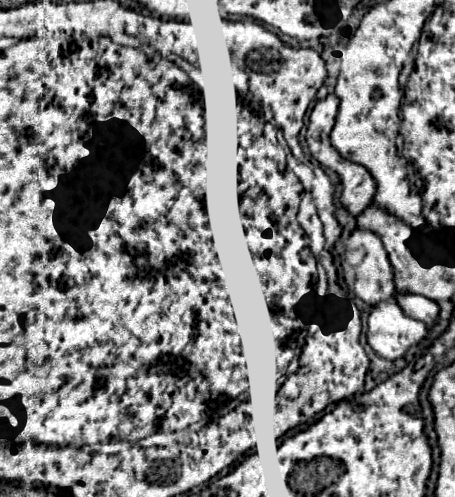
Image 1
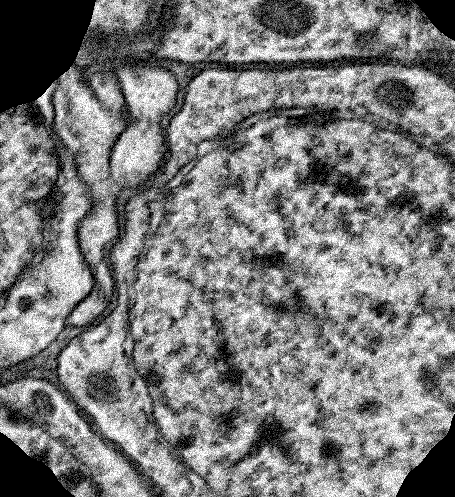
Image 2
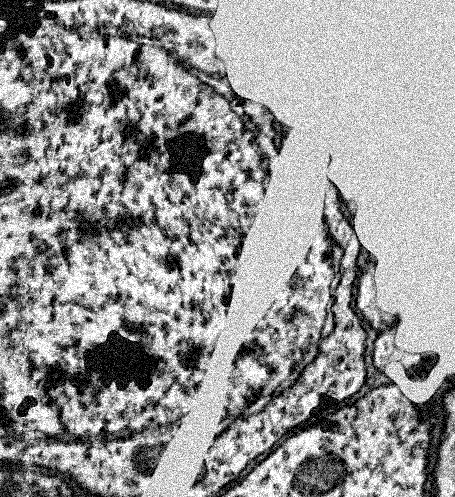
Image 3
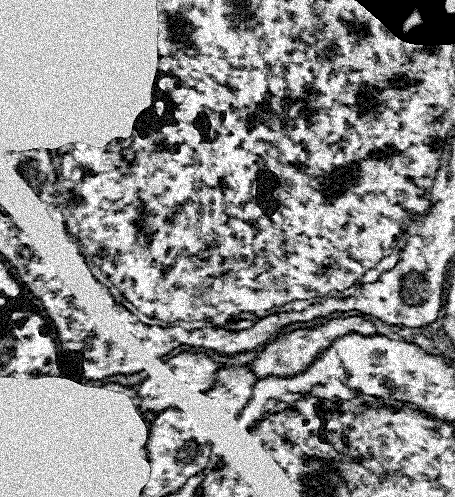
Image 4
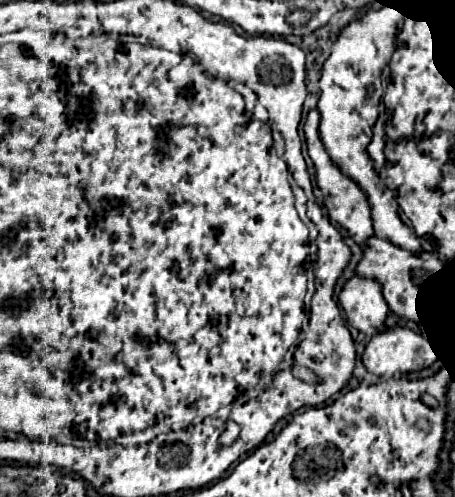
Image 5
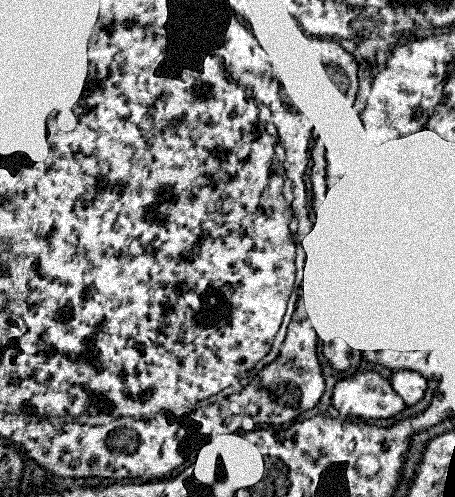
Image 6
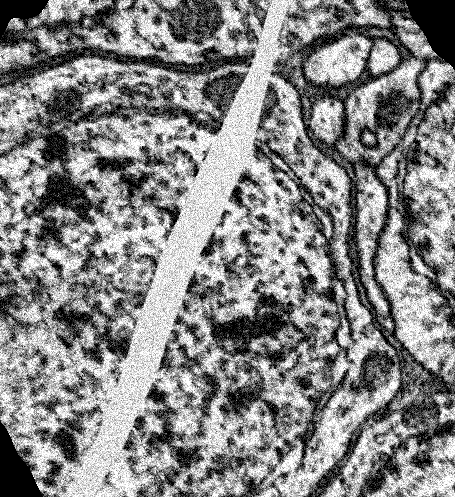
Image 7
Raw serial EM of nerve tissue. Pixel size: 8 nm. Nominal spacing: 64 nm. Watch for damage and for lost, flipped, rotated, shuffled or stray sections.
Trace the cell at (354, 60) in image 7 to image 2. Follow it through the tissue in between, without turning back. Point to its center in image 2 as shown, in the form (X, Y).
(148, 92)

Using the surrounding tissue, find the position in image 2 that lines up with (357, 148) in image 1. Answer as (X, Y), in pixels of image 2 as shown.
(75, 267)

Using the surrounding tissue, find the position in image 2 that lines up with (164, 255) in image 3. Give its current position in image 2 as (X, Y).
(276, 266)

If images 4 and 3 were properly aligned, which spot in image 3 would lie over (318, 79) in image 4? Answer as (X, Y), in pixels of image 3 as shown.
(49, 163)

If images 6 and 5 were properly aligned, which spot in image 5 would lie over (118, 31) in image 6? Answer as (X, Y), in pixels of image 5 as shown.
(93, 45)

